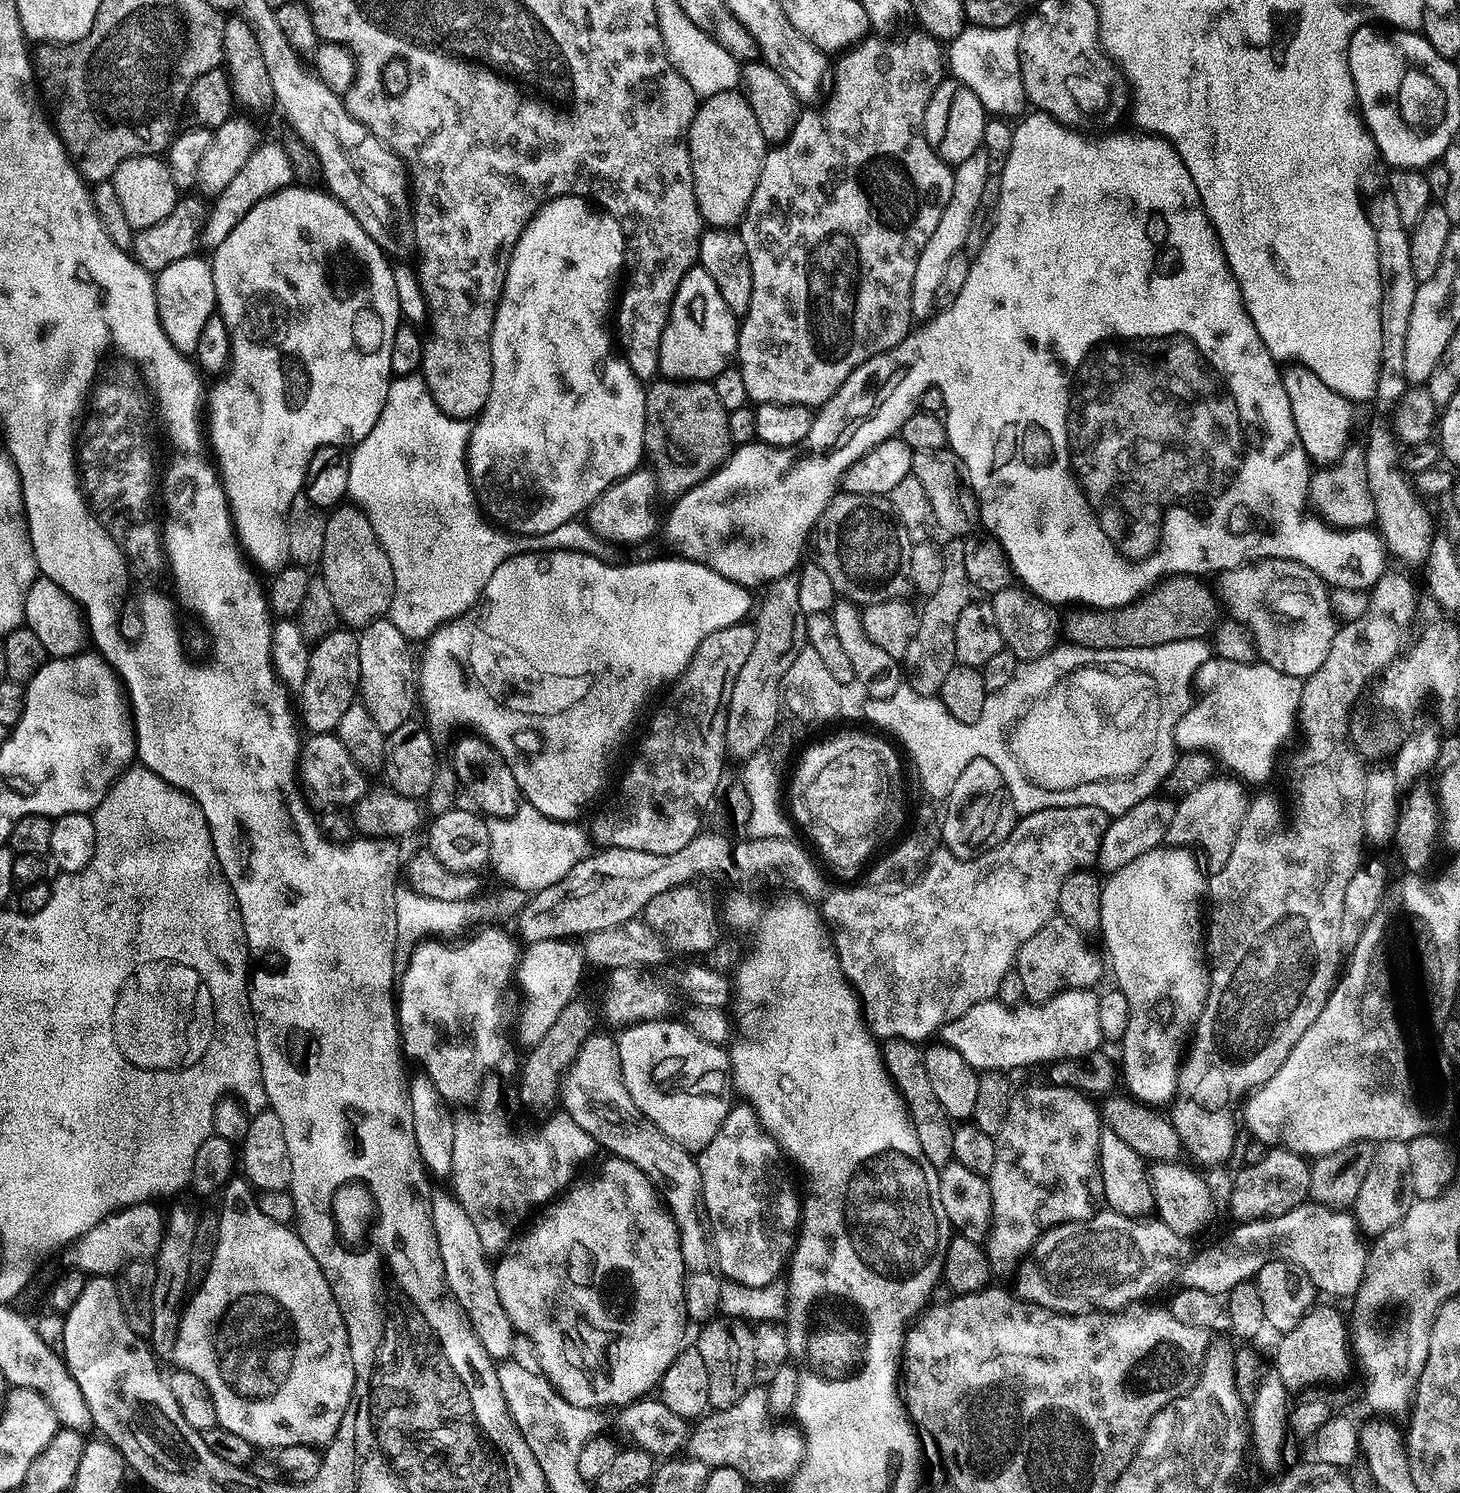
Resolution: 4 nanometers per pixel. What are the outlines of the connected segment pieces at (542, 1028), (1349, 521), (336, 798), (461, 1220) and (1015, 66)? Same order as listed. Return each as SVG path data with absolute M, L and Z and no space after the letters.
M567 939L534 942L527 945L519 957L514 980L516 984L520 983L524 1005L516 1020L516 1036L528 1046L542 1042L542 1038L546 1038L546 1030L558 1022L558 1014L562 1014L564 1007L577 999L576 991L580 988L586 961L581 949L572 944L575 943Z
M1350 446L1334 464L1317 467L1308 482L1308 499L1316 507L1315 515L1337 530L1369 527L1375 521L1376 507L1364 469L1364 448Z
M330 732L309 735L300 745L298 783L305 800L316 810L348 810L369 792L369 777L356 765L342 742Z
M448 1190L433 1191L430 1214L434 1234L438 1238L438 1254L442 1254L442 1270L449 1292L466 1314L482 1350L486 1350L493 1361L509 1359L514 1329L510 1318L506 1318L506 1310L502 1310L502 1302L499 1301L498 1290L494 1286L494 1268L482 1250L482 1244L478 1242L478 1230L474 1230L474 1222L470 1222L466 1210L462 1210L455 1195Z
M1019 23L1007 24L1001 28L965 26L962 34L958 34L958 38L947 45L946 68L955 79L970 86L970 90L978 94L978 102L982 102L985 113L996 118L1013 118L1025 111L1028 95L1024 93L1020 69Z

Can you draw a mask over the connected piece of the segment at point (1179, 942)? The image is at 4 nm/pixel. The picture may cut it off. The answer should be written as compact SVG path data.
M1161 846L1134 858L1126 866L1122 866L1117 872L1111 873L1103 881L1102 887L1102 910L1100 911L1099 935L1104 935L1104 948L1108 951L1108 956L1112 959L1112 972L1116 975L1115 987L1126 998L1128 1003L1128 1021L1126 1030L1122 1037L1124 1044L1124 1064L1122 1060L1122 1084L1126 1087L1127 1095L1134 1100L1139 1100L1141 1104L1149 1106L1164 1106L1171 1101L1176 1092L1176 1073L1182 1063L1182 1049L1193 1031L1196 1020L1200 1016L1200 1010L1204 1007L1208 997L1208 974L1206 967L1206 948L1202 943L1202 912L1200 916L1200 904L1202 908L1202 897L1206 892L1206 872L1202 867L1201 861L1196 861L1197 853L1188 846Z

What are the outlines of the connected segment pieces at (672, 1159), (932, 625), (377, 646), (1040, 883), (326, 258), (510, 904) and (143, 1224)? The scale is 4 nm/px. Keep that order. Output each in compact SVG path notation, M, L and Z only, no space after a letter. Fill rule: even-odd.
M590 1034L580 1043L580 1049L563 1073L558 1093L559 1099L564 1099L563 1111L568 1113L571 1120L578 1122L586 1134L594 1137L603 1151L605 1148L615 1159L630 1162L656 1185L656 1191L671 1212L680 1235L685 1274L684 1311L688 1313L689 1321L707 1322L720 1312L722 1276L717 1269L697 1157L670 1142L666 1134L662 1134L662 1130L658 1130L658 1126L654 1126L654 1122L650 1122L642 1110L634 1106L634 1098L630 1098L622 1078L615 1039L611 1035L596 1035ZM608 1104L616 1106L620 1114L632 1114L634 1126L608 1126Z
M952 538L947 541L948 545L943 545L944 561L942 562L942 586L938 586L938 590L934 590L934 594L930 594L923 601L924 609L919 609L918 630L914 634L914 638L910 642L910 646L906 650L906 654L902 658L902 672L906 677L907 687L913 688L918 694L923 696L935 696L939 693L942 682L946 682L946 674L950 674L950 670L956 667L956 655L954 654L954 626L958 626L958 618L962 615L962 610L966 610L966 606L971 604L974 599L974 589L970 578L966 578L966 558L964 557L964 540L960 538Z
M387 618L376 620L373 624L368 624L359 633L358 642L358 666L360 667L360 691L359 699L370 710L370 718L374 718L378 730L385 734L398 730L402 722L413 719L418 708L418 664L412 660L413 645L404 637L402 630L394 626L394 622Z
M1094 806L1038 810L1028 816L1020 816L1013 823L1011 834L997 848L993 848L991 852L983 852L980 856L975 856L973 860L959 860L949 848L943 846L937 848L924 873L913 884L906 886L906 890L878 892L871 886L834 889L824 900L822 915L825 924L828 925L832 943L836 946L836 953L840 959L844 977L852 985L862 1005L864 1022L868 1025L872 1035L881 1041L890 1038L902 1038L913 1042L921 1042L920 1040L924 1039L927 1041L932 1038L927 1038L927 1036L932 1036L935 1032L937 1035L945 1024L954 1022L962 1014L966 1014L966 1010L970 1010L970 1006L978 1006L987 1000L995 1000L998 986L1002 983L1002 978L1006 978L1006 974L1013 971L1016 955L1026 942L1026 938L1034 938L1034 934L1038 934L1038 930L1042 930L1042 926L1046 926L1046 922L1057 915L1062 882L1066 882L1066 878L1077 870L1091 869L1097 863L1102 838L1106 834L1109 823L1110 817Z
M316 186L296 187L283 188L282 191L257 202L246 214L246 218L242 218L242 222L238 222L238 226L230 230L229 236L210 256L216 307L218 315L226 322L232 354L226 371L217 379L221 380L206 392L206 440L210 445L220 482L224 485L237 541L245 557L257 569L265 568L268 574L275 573L289 563L289 517L296 495L299 497L304 491L304 479L308 473L310 458L314 458L314 454L320 448L355 446L362 438L366 438L366 434L370 434L370 430L374 430L374 422L378 422L382 406L386 406L388 386L394 379L390 366L390 345L393 344L394 334L402 323L398 293L394 291L392 264L378 246L378 242L374 242L370 234L366 234L366 230L358 226L358 218L354 218L354 214L350 214L350 210L346 210L346 206L342 206L335 196L327 191L319 192L318 189L312 188Z
M398 886L395 891L392 892L392 897L394 898L394 918L395 918L395 938L396 938L396 965L402 968L407 964L409 957L412 955L413 949L417 947L418 944L423 943L427 939L431 938L441 938L449 939L459 937L466 928L470 927L472 924L480 921L482 918L491 914L492 910L497 908L498 911L504 912L506 914L511 914L511 916L517 915L523 907L529 901L529 895L520 891L517 888L506 886L502 888L502 892L498 893L496 896L496 904L490 898L482 899L482 896L467 900L458 901L439 901L438 898L426 898L425 895L418 895L418 893L407 886Z
M155 1203L131 1204L118 1212L105 1217L91 1230L75 1241L74 1248L80 1251L78 1268L92 1276L111 1276L123 1272L124 1268L135 1260L152 1260L164 1237L163 1211L159 1212Z

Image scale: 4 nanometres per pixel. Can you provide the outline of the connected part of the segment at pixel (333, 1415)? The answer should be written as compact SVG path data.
M247 1179L229 1180L222 1189L223 1196L224 1205L220 1208L220 1229L216 1232L216 1249L212 1252L212 1261L208 1264L208 1273L205 1274L200 1289L196 1293L195 1291L191 1293L180 1317L178 1342L174 1346L171 1359L176 1360L175 1367L179 1371L194 1374L197 1378L202 1378L202 1382L206 1382L206 1390L210 1390L214 1398L214 1410L219 1427L234 1430L234 1434L246 1438L246 1442L250 1442L253 1449L275 1450L282 1446L302 1446L303 1444L327 1446L336 1436L356 1385L348 1327L342 1318L342 1310L338 1310L338 1302L334 1298L332 1287L326 1282L318 1262L314 1262L314 1254L306 1250L302 1238L289 1225L270 1222L270 1218L266 1218L266 1214L258 1210L254 1189Z

